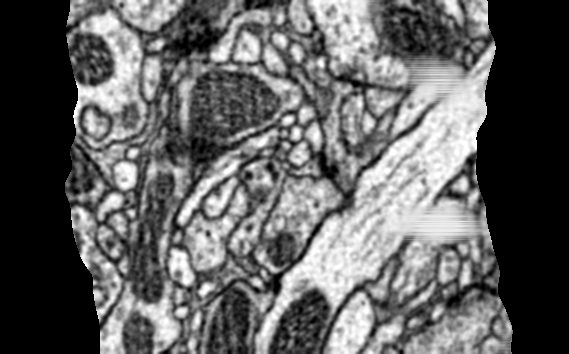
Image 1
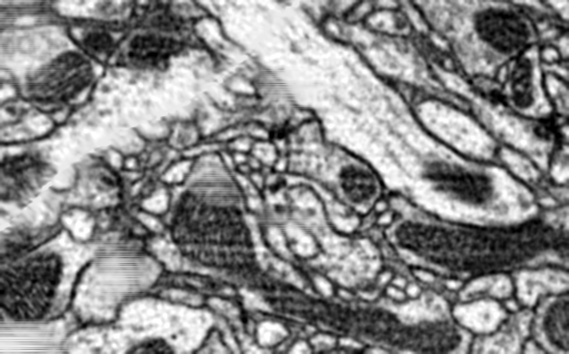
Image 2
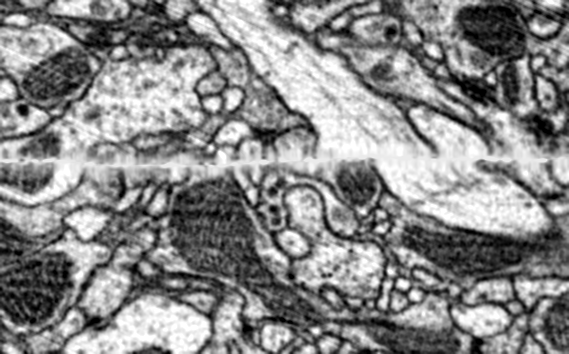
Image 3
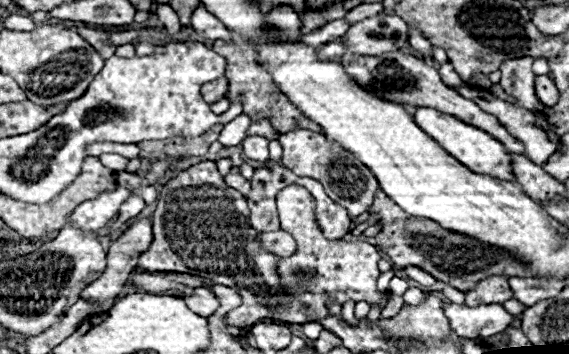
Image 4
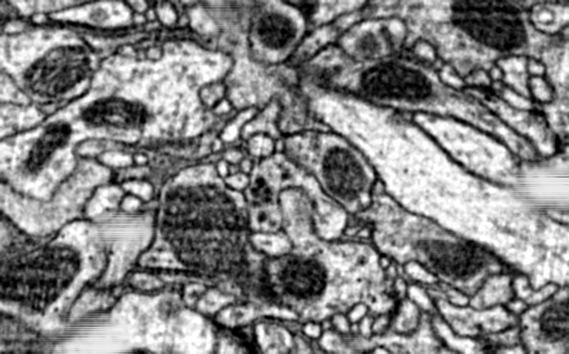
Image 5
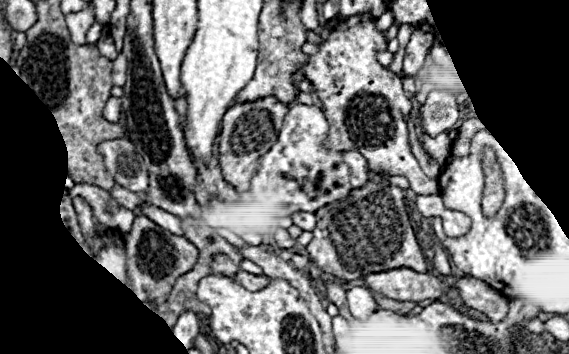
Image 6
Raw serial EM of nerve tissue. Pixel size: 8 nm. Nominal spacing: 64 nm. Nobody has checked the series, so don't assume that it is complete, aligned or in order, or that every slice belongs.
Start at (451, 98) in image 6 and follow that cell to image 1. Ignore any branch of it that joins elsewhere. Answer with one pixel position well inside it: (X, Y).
(124, 174)

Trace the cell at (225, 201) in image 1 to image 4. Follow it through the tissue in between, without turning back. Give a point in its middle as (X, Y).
(281, 243)

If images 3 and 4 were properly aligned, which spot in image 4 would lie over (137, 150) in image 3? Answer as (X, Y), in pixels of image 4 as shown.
(142, 148)

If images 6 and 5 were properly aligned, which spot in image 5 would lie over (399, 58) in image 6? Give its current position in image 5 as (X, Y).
(343, 331)

